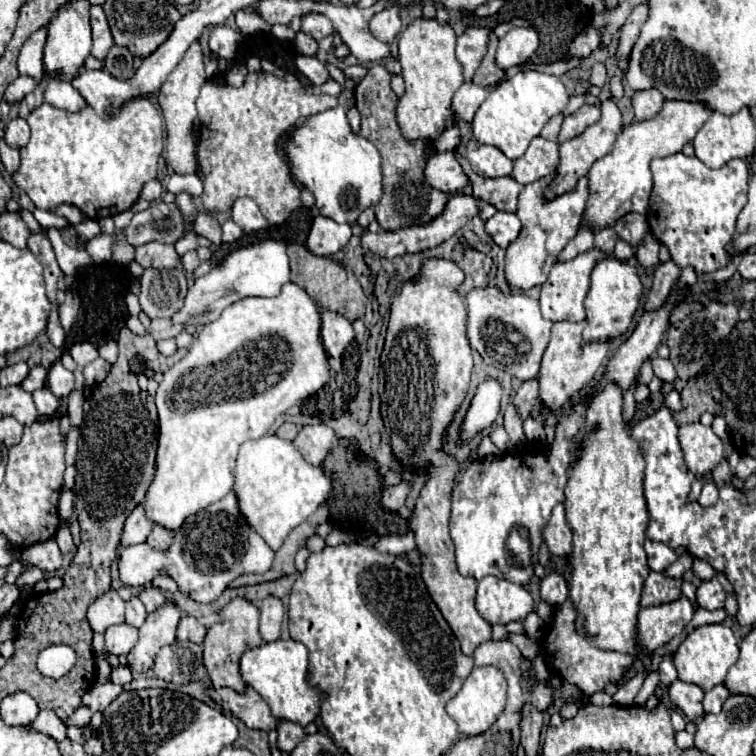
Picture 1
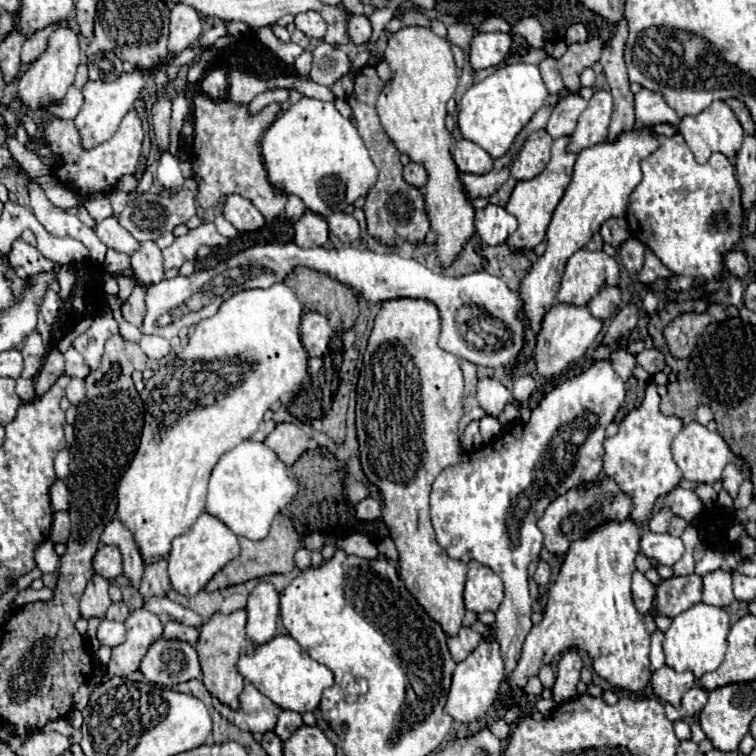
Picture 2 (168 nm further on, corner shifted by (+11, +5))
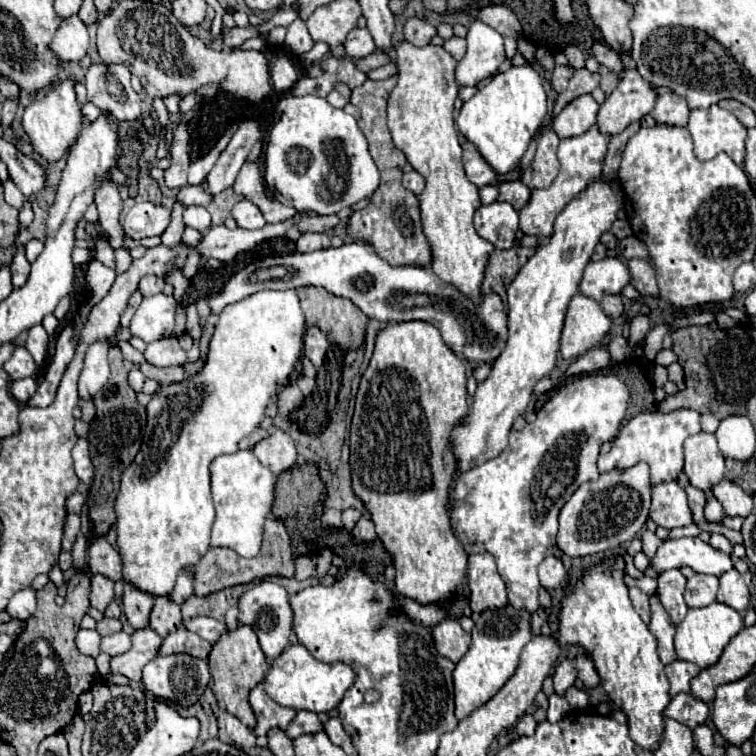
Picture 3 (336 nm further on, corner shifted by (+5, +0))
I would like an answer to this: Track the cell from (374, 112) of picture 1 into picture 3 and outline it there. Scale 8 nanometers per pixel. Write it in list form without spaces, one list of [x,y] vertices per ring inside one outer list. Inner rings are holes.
[[[389,77],[385,81],[367,79],[361,87],[355,87],[353,95],[351,95],[351,103],[355,107],[359,107],[359,111],[361,111],[359,127],[369,141],[371,157],[381,173],[381,187],[373,193],[369,205],[365,209],[355,211],[351,215],[351,219],[347,223],[347,231],[353,239],[373,245],[377,255],[387,259],[391,265],[421,265],[421,267],[425,267],[431,263],[431,247],[429,247],[429,241],[421,227],[419,199],[415,193],[407,191],[401,183],[403,165],[407,161],[405,161],[405,155],[393,145],[391,133],[387,129],[385,105],[387,105],[387,97],[393,91],[395,83],[397,83],[395,77]]]

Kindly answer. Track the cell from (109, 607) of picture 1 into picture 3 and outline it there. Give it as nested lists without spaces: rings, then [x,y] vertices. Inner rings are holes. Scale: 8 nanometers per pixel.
[[[93,575],[91,577],[91,607],[97,611],[105,613],[107,605],[113,601],[113,581],[103,577],[103,575]]]

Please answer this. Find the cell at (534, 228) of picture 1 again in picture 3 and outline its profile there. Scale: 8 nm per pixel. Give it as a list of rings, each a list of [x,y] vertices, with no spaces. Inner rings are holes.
[[[593,125],[581,137],[569,137],[569,139],[563,139],[559,143],[559,149],[557,149],[557,157],[561,161],[559,175],[555,177],[555,181],[549,187],[545,187],[545,189],[533,189],[529,203],[519,211],[519,229],[525,235],[551,237],[551,233],[553,233],[553,221],[559,215],[559,211],[577,193],[581,193],[593,179],[597,179],[601,175],[601,167],[603,167],[603,159],[605,159],[605,153],[607,153],[607,145],[609,145],[609,137],[601,135],[599,129],[597,129],[597,125]]]

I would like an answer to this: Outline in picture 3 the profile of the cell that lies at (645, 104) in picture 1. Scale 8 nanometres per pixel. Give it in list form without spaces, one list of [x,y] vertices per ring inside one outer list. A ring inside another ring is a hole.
[[[661,93],[655,101],[653,111],[649,113],[659,125],[675,125],[685,127],[689,117],[689,107],[683,97],[675,93]]]

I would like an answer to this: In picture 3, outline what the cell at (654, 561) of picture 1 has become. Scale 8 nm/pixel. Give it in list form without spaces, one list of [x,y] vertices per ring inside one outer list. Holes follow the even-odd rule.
[[[685,537],[685,539],[665,539],[659,545],[651,567],[659,573],[673,567],[691,567],[697,573],[709,573],[719,577],[721,573],[733,567],[733,561],[729,555],[713,549],[699,537]]]

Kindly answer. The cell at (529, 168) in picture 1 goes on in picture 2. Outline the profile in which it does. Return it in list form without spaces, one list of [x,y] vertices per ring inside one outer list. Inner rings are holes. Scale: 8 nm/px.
[[[545,130],[531,132],[525,146],[521,148],[517,162],[511,168],[511,176],[515,180],[529,180],[541,174],[551,158],[551,144],[553,138]]]

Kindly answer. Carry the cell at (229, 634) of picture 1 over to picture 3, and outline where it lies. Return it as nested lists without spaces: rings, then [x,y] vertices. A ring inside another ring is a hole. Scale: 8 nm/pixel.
[[[239,625],[237,629],[225,631],[209,653],[209,671],[213,677],[213,693],[219,701],[219,707],[229,711],[231,715],[235,715],[247,727],[255,725],[255,715],[253,715],[251,705],[247,701],[249,691],[257,683],[261,683],[267,669],[269,669],[269,663],[259,647],[255,631],[249,625]]]

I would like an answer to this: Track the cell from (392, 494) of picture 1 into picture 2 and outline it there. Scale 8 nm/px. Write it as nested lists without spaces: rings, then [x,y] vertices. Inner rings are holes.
[[[367,496],[365,500],[361,500],[357,506],[355,506],[355,516],[359,520],[365,520],[365,522],[371,522],[371,520],[377,520],[381,518],[381,504],[377,500],[373,500],[371,496]]]

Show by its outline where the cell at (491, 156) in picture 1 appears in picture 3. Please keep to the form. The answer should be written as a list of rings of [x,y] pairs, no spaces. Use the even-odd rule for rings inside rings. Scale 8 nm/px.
[[[465,141],[461,147],[463,147],[463,167],[465,167],[465,175],[469,177],[469,181],[475,183],[477,187],[493,185],[497,181],[497,173],[483,159],[483,155],[477,151],[477,147],[469,141]]]

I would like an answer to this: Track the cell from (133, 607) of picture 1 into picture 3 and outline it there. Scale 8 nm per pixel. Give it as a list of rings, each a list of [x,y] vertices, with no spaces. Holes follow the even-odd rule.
[[[103,617],[99,623],[97,623],[97,633],[99,635],[111,635],[115,631],[121,631],[123,629],[123,623],[119,619],[109,619],[109,617]]]

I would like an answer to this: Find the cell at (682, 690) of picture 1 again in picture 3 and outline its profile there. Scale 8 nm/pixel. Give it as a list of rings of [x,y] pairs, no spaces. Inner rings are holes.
[[[673,661],[669,665],[665,665],[665,673],[667,679],[671,683],[669,695],[675,697],[679,693],[689,693],[691,691],[691,679],[699,675],[699,667],[695,667],[695,663],[687,663],[687,661]]]

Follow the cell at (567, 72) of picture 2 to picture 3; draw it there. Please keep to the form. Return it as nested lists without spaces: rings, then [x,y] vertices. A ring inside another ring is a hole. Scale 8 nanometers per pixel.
[[[557,65],[553,69],[553,87],[557,93],[561,93],[563,89],[567,89],[567,83],[569,79],[573,77],[573,67],[569,65]]]

